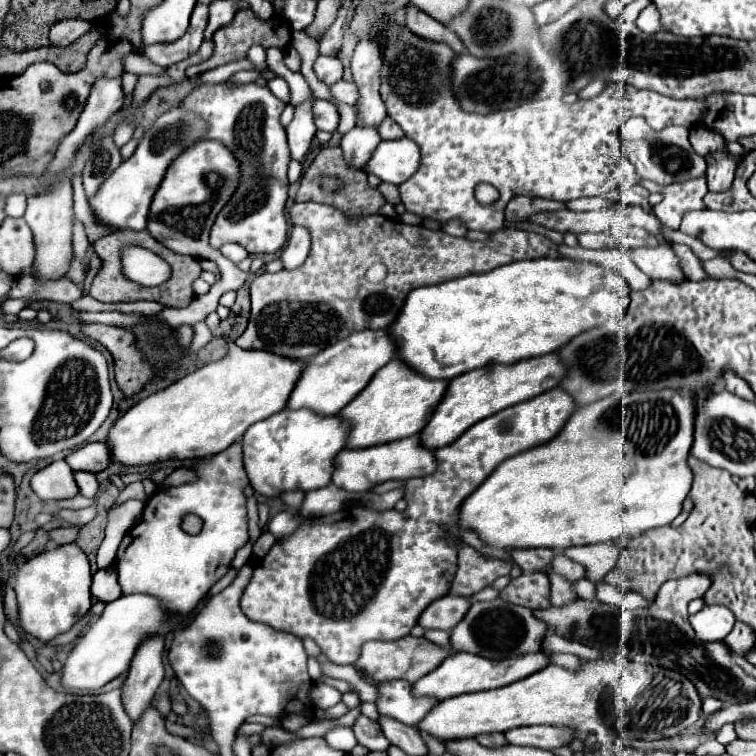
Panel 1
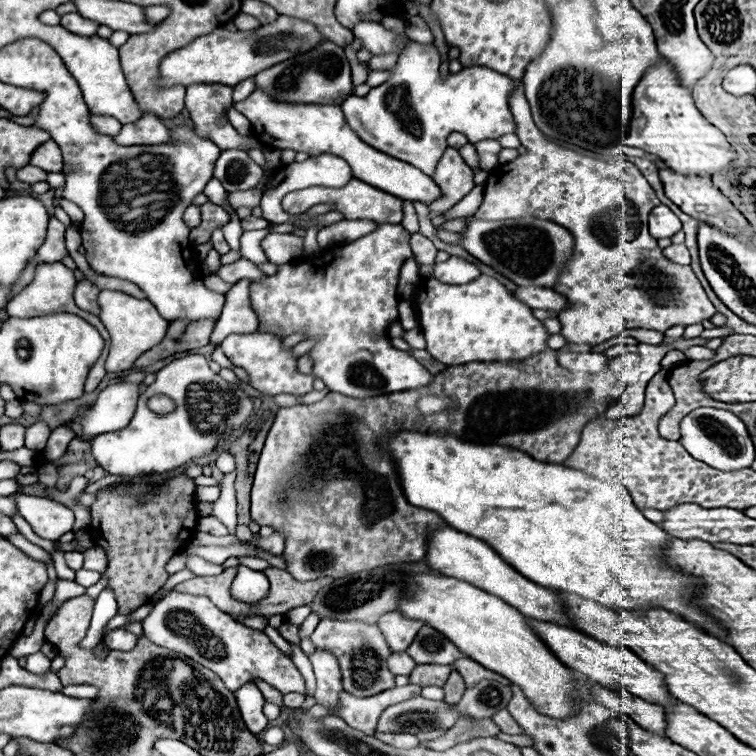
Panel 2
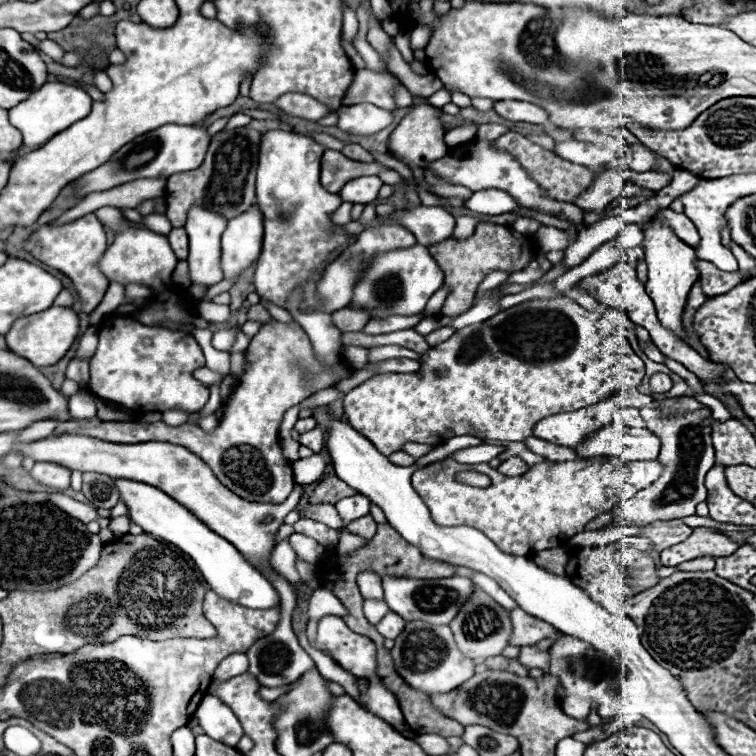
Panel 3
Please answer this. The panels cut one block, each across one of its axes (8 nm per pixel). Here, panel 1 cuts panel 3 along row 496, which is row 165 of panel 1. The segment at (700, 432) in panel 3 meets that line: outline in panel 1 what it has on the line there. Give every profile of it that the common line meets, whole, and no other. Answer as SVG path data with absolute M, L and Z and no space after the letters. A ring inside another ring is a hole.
M632 116L624 122L620 136L622 136L622 152L634 164L636 174L640 178L666 186L672 182L698 178L706 172L706 160L692 150L688 142L688 128L684 126L672 126L660 132L652 132L652 128L648 128L642 116Z

